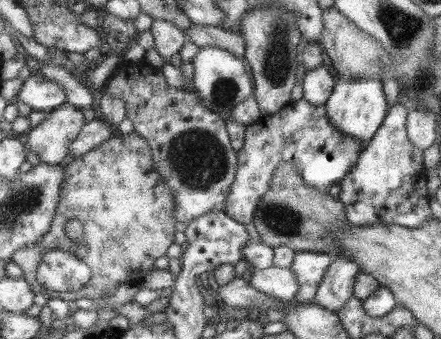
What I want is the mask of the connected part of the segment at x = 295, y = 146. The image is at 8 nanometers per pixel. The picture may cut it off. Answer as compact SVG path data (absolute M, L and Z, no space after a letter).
M304 98L295 102L292 101L282 111L274 115L265 114L254 125L246 127L244 145L239 150L237 176L226 198L225 212L236 221L243 224L253 224L261 197L269 190L276 168L284 162L294 162L308 185L319 190L330 191L330 187L339 185L342 179L352 171L360 159L362 150L362 143L359 139L334 127L325 105L312 105Z

